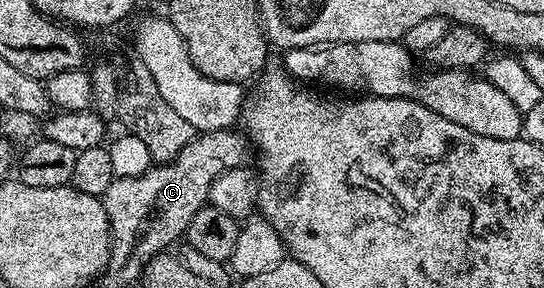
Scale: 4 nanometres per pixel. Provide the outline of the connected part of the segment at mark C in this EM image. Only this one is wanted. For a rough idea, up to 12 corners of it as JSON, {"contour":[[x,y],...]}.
{"contour":[[240,131],[194,135],[176,160],[113,179],[117,264],[184,237],[211,182],[242,167]]}

